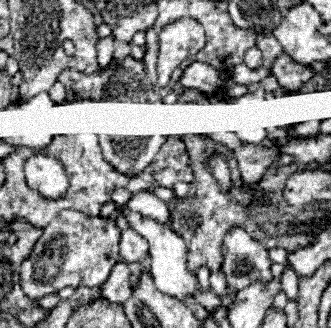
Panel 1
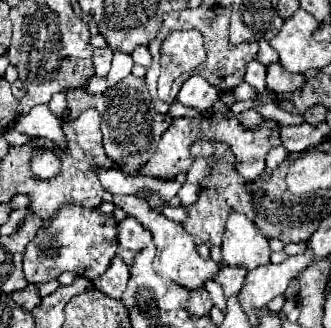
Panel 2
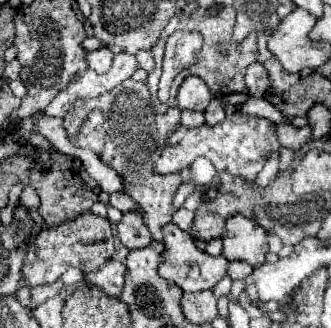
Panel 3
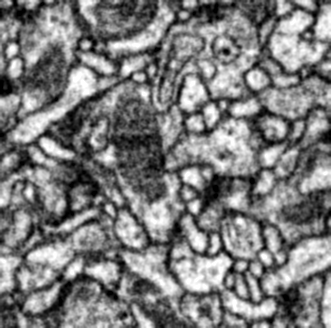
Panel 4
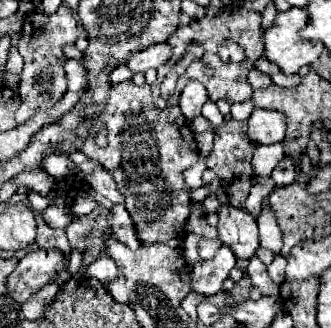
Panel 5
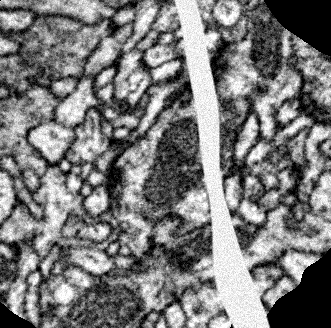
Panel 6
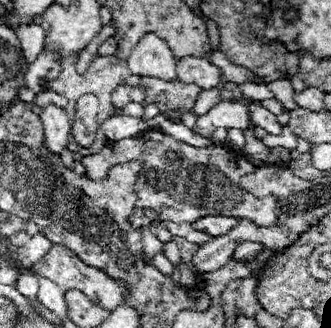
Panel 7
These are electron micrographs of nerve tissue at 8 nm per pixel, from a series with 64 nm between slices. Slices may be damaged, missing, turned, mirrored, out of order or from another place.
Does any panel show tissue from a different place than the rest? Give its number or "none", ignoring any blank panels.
none

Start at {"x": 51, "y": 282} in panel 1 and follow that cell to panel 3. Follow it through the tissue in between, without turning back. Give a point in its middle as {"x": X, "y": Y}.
{"x": 86, "y": 242}

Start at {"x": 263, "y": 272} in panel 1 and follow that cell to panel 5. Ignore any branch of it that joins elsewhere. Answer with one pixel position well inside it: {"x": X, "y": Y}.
{"x": 238, "y": 230}

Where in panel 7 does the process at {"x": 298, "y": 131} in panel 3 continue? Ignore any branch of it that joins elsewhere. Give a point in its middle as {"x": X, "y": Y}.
{"x": 152, "y": 57}

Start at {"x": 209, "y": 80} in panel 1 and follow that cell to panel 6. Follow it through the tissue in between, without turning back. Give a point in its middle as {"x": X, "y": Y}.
{"x": 97, "y": 201}

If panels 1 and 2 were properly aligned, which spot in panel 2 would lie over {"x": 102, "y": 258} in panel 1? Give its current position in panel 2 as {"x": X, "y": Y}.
{"x": 102, "y": 249}

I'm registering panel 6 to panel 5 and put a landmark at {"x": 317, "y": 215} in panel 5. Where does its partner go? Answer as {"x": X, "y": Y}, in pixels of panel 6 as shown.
{"x": 49, "y": 41}

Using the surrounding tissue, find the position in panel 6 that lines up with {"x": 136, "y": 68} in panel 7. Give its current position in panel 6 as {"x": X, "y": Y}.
{"x": 55, "y": 159}

